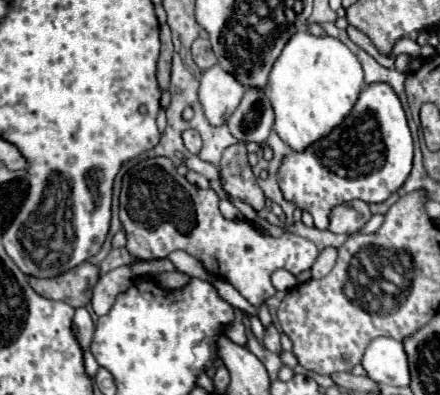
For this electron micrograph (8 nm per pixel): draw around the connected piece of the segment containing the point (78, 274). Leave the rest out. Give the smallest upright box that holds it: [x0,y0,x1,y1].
[27,262,99,308]

